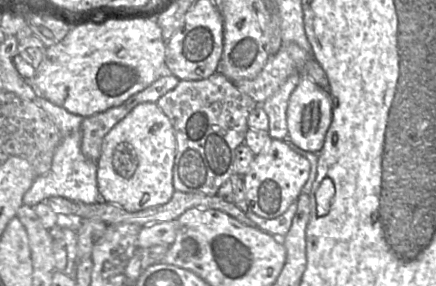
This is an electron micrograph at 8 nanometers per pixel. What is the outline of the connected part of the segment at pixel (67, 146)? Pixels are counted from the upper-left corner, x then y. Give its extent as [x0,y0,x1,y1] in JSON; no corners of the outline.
[23,95,102,207]

